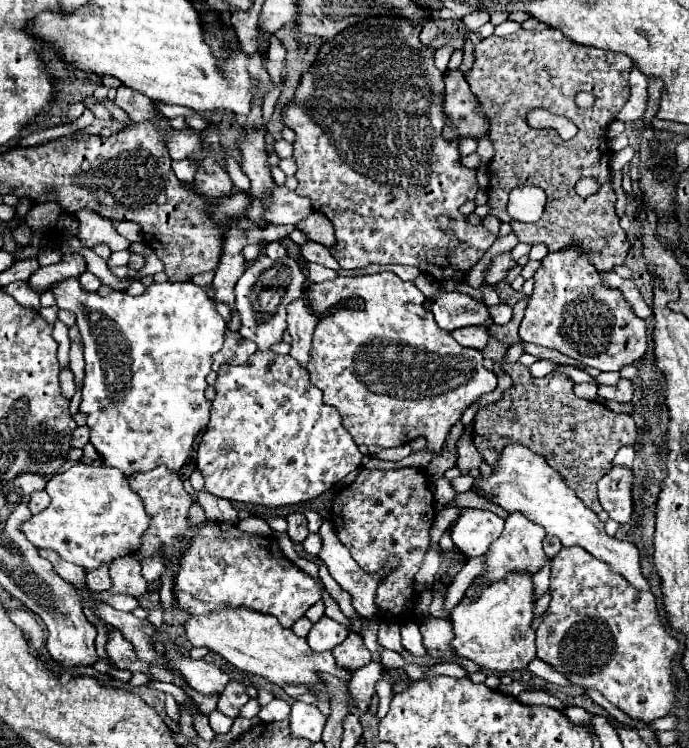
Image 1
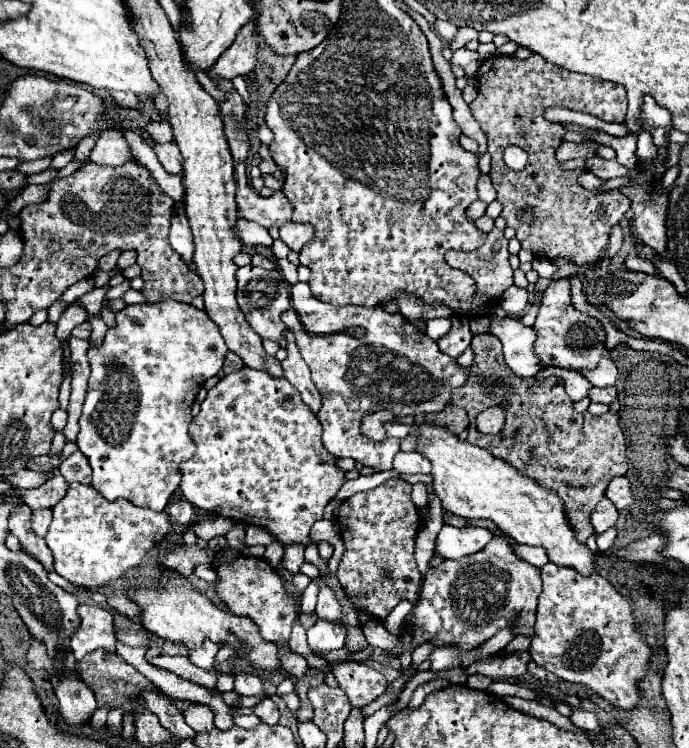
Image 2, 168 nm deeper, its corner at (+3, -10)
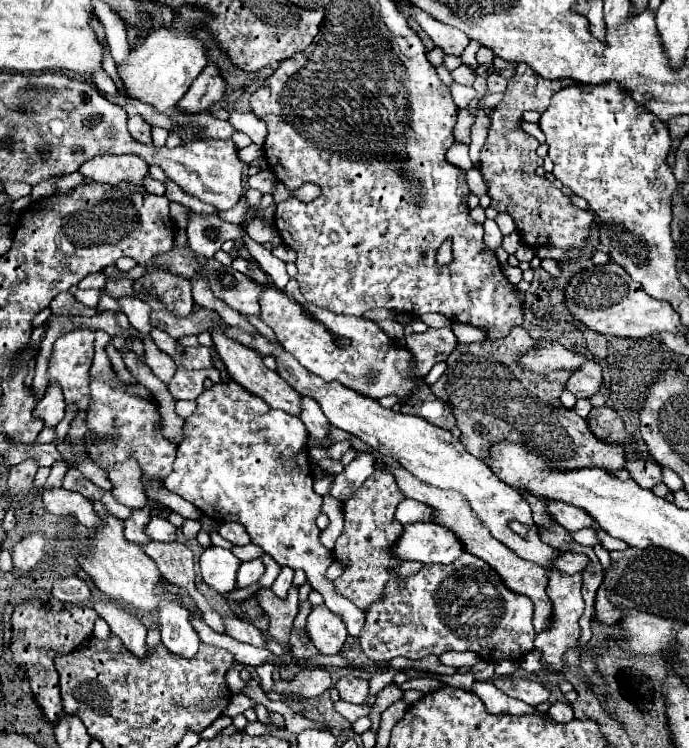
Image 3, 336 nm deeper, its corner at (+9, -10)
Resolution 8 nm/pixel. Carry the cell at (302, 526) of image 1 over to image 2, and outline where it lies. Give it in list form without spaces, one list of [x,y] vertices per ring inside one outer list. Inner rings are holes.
[[[285,546],[285,554],[283,554],[283,566],[291,572],[291,574],[299,574],[299,568],[303,564],[303,546]]]

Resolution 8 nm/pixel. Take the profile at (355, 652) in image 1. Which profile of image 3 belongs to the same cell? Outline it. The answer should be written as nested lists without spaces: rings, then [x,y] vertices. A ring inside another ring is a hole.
[[[343,676],[335,688],[341,694],[341,700],[349,704],[365,704],[369,698],[369,680],[355,678],[355,676]]]

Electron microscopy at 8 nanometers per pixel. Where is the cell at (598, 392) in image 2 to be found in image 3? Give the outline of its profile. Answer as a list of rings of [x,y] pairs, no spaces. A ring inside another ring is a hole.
[[[595,360],[585,362],[577,372],[571,374],[571,378],[565,384],[565,388],[571,390],[577,398],[591,398],[601,390],[601,386],[603,386],[603,374],[601,366]]]

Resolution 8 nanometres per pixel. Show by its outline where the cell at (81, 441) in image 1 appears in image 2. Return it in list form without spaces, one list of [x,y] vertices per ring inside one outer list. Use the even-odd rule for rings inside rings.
[[[39,456],[39,458],[29,458],[25,462],[27,470],[35,470],[35,472],[43,472],[43,470],[51,470],[51,468],[59,468],[59,456],[55,458],[47,458],[47,456]]]

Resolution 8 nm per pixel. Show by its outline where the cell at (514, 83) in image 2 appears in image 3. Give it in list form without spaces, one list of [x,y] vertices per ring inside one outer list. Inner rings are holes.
[[[517,64],[515,74],[507,80],[507,88],[503,92],[503,100],[489,112],[489,134],[487,142],[481,150],[481,174],[489,184],[489,198],[491,206],[499,212],[507,212],[517,232],[521,234],[525,246],[541,248],[541,246],[555,246],[555,248],[575,248],[581,246],[595,222],[595,214],[591,210],[577,208],[561,190],[557,190],[545,176],[537,176],[537,146],[539,140],[529,136],[523,128],[523,112],[539,110],[543,112],[549,106],[549,100],[557,90],[565,86],[575,86],[571,78],[561,80],[547,80],[541,78],[533,68],[525,64]]]

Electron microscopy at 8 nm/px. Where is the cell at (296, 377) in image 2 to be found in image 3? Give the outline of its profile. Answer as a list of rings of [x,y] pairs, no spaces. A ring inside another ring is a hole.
[[[301,398],[301,420],[307,426],[309,434],[317,440],[321,440],[323,448],[327,448],[331,442],[325,442],[325,436],[329,432],[329,422],[321,410],[321,406],[317,406],[317,402],[313,402],[313,398]]]

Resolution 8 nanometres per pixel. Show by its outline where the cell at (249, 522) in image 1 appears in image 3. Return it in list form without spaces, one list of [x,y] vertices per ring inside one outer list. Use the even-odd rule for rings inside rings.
[[[237,522],[221,524],[221,526],[219,526],[219,534],[221,534],[225,540],[229,540],[231,544],[237,544],[237,546],[251,542],[247,530],[245,530],[241,524],[237,524]]]

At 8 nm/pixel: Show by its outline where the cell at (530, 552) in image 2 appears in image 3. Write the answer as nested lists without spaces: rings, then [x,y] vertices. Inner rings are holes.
[[[405,498],[401,502],[401,506],[397,506],[397,512],[395,512],[395,518],[407,526],[407,524],[413,524],[413,522],[431,522],[435,518],[435,510],[423,502],[417,502],[417,500],[411,500],[411,498]]]

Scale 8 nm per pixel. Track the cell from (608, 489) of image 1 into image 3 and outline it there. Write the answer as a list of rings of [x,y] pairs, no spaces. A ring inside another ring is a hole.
[[[551,502],[547,510],[569,532],[583,530],[585,526],[595,526],[593,518],[589,518],[589,514],[585,514],[585,510],[577,510],[577,506],[569,506],[565,502]]]

